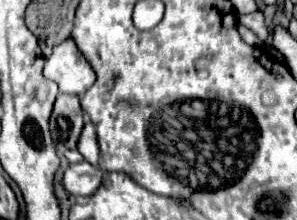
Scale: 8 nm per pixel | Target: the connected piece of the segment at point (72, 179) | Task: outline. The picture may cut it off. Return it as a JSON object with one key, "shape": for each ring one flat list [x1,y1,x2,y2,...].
{"shape":[[82,161,82,163,70,165,66,169,62,183,70,195,86,195,88,197,100,187,102,177,104,177,104,173,98,167]]}

